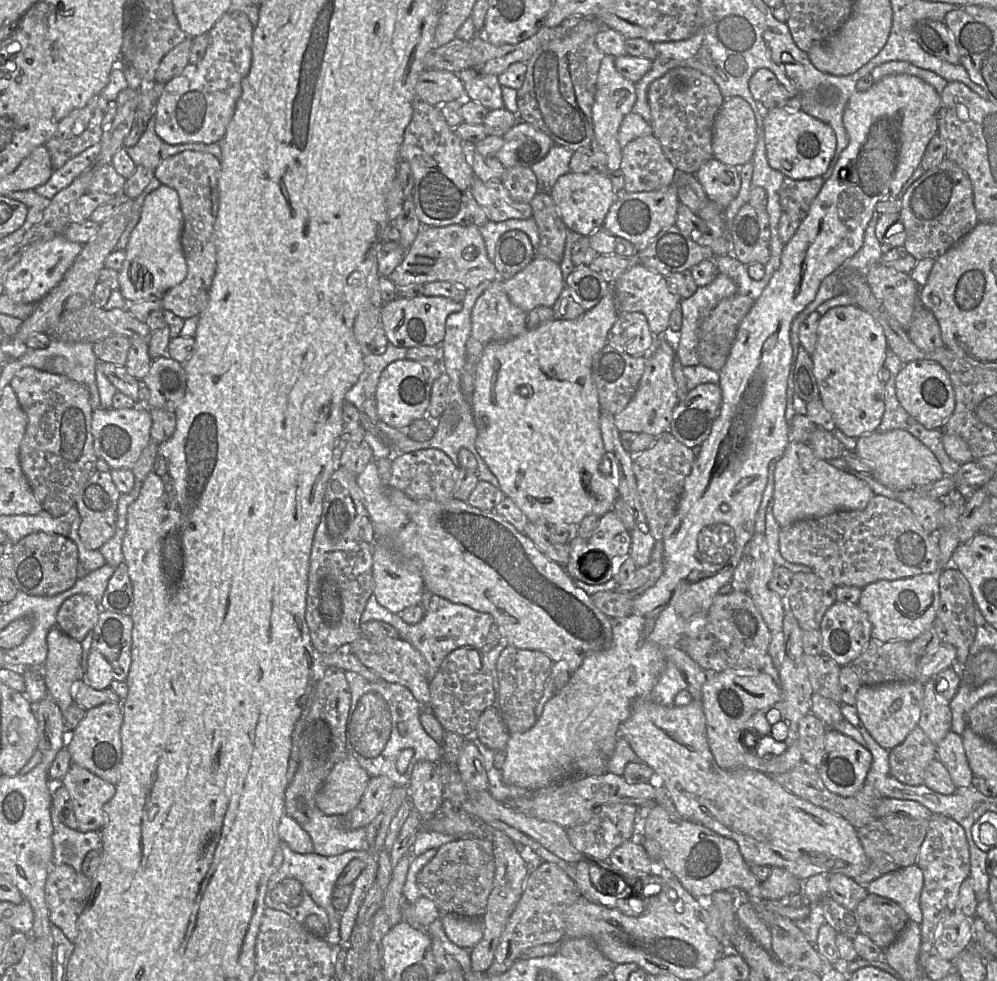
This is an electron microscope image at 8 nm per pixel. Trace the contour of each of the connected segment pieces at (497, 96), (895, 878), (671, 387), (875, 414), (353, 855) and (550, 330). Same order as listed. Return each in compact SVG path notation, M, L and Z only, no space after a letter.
M474 69L461 70L455 73L464 85L467 95L488 110L504 108L502 86L497 76L480 74Z
M910 865L871 881L867 892L891 899L898 903L906 912L909 920L922 923L920 896L924 877L917 865Z
M672 335L657 338L655 347L647 355L645 370L635 395L624 410L614 415L614 424L620 432L647 433L658 437L669 431L674 409L679 402L677 384L673 376L676 353Z
M858 305L834 307L821 316L816 348L811 354L813 373L824 407L846 436L859 438L871 434L881 422L885 404L879 371L886 352L887 340L882 327Z
M284 842L280 843L280 847L283 853L283 862L278 870L271 876L266 895L270 895L271 891L286 878L294 878L298 880L303 888L311 894L314 902L324 909L327 913L330 929L326 934L326 940L331 945L341 945L340 938L340 925L341 925L341 914L335 909L332 904L332 893L336 887L336 881L344 868L353 859L359 859L367 855L367 851L347 851L336 856L323 856L318 855L314 852L307 854L299 854L292 851L288 845Z
M614 286L601 301L580 317L571 320L545 321L535 329L526 329L520 335L507 341L494 341L486 345L481 359L477 364L475 389L472 396L471 408L474 422L478 429L476 448L491 472L499 481L499 488L507 497L510 497L530 522L536 524L576 524L588 515L599 518L609 511L613 511L614 503L619 498L619 477L610 477L600 471L600 463L606 451L600 429L600 402L595 383L592 379L592 364L597 353L608 343L608 334L617 320L618 313L615 306Z

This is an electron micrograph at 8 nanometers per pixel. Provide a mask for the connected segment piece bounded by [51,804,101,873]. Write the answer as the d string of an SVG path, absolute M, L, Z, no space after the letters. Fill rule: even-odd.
M51 807L53 824L52 841L54 846L53 865L68 865L76 872L82 872L82 864L86 855L101 847L101 831L81 832L64 825L55 810Z

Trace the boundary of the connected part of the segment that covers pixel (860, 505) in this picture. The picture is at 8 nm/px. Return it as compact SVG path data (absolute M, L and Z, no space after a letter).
M791 441L779 458L774 481L773 515L781 528L799 520L819 518L840 510L864 510L875 495L864 480L818 458L808 444L799 441Z

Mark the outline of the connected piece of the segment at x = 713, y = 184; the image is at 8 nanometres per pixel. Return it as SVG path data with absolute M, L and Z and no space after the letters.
M712 157L694 174L707 197L723 210L737 196L741 179L737 169Z

